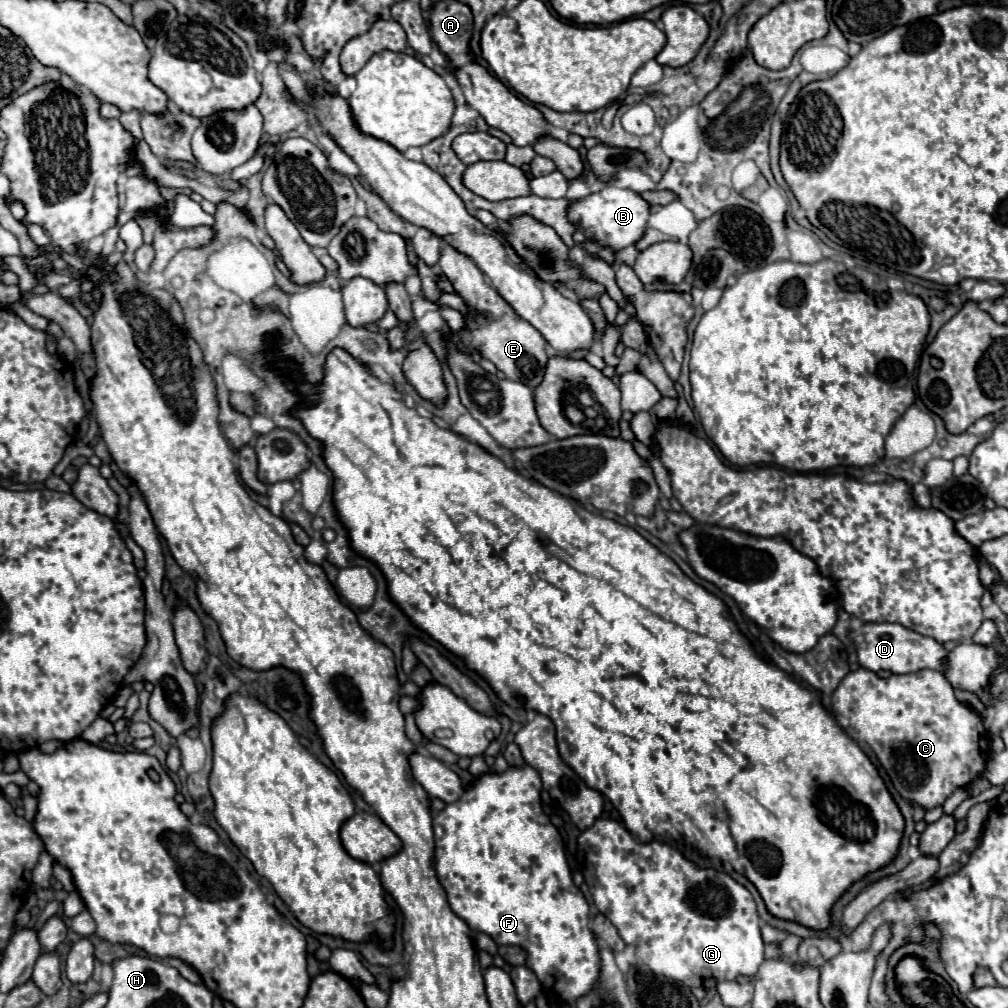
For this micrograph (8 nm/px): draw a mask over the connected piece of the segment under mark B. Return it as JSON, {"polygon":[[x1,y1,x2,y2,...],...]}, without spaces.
{"polygon":[[612,178,612,180,604,182,598,192,592,192,578,200,570,200,568,208,566,208,566,218,568,218,568,222,576,224,588,240,592,240,612,252,620,252,620,250,636,244,644,236,646,224,650,218,650,204,638,192,634,192,630,188,614,186,614,178]]}

